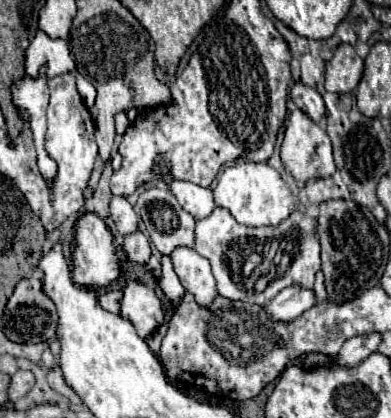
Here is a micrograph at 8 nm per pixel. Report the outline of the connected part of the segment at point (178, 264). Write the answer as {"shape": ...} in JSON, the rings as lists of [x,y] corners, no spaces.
{"shape":[[[191,248],[173,250],[171,260],[183,288],[197,298],[199,306],[209,308],[213,304],[213,298],[217,298],[215,278],[211,274],[209,262]]]}

